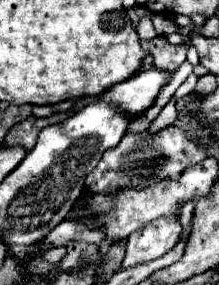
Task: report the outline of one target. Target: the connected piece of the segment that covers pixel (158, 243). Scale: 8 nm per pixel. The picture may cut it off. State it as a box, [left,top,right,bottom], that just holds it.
[122,215,182,269]

